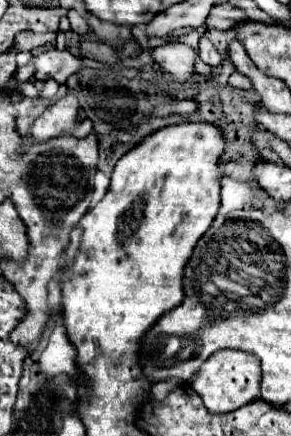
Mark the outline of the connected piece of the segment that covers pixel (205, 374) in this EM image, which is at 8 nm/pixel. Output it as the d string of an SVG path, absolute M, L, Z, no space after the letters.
M217 350L213 352L213 356L209 356L209 360L205 360L197 376L193 376L191 388L203 398L203 404L209 412L225 414L245 406L249 400L259 398L259 382L261 362L257 360L257 356L237 350Z

